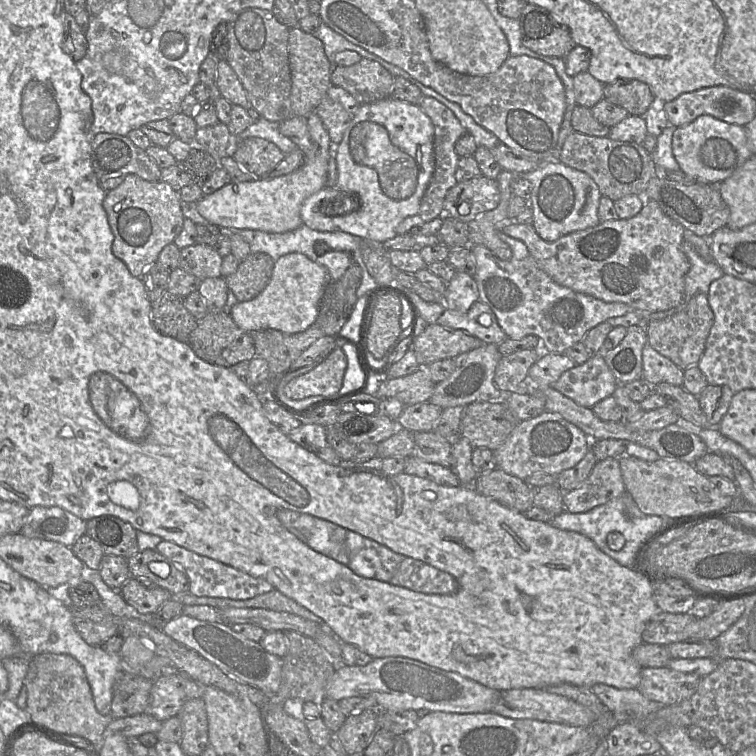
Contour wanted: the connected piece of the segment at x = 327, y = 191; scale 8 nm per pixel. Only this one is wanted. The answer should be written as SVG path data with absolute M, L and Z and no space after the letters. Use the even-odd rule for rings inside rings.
M327 185L303 202L300 211L303 225L320 232L333 232L338 230L331 219L333 216L342 216L337 206L332 206L330 210L324 209L323 207L319 211L321 201L336 190L338 190L338 187ZM327 214L330 216L326 216Z

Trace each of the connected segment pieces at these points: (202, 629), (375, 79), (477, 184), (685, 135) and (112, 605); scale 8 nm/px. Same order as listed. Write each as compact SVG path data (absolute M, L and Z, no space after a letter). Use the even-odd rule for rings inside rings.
M182 614L162 626L161 630L241 683L252 685L267 695L274 695L280 689L282 658L266 651L259 642L235 632L226 622L201 621Z
M362 57L359 62L351 66L334 66L331 73L331 83L343 88L360 105L364 105L392 98L394 76L380 63Z
M480 175L457 183L448 190L443 203L443 216L468 223L477 215L496 208L499 202L497 180Z
M710 115L677 127L672 136L672 152L680 170L689 178L706 185L718 185L736 172L754 154L749 149L745 128Z
M84 565L84 576L91 584L96 588L102 606L115 617L125 618L139 618L141 617L137 611L131 607L123 597L120 595L119 590L114 590L107 586L101 578L99 571L93 571L85 567Z

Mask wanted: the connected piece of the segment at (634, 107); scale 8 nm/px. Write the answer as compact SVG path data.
M618 79L604 85L604 98L633 116L643 116L655 104L650 87L637 79Z

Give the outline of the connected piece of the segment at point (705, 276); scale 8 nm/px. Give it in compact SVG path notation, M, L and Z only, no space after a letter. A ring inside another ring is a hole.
M684 241L683 251L690 263L690 269L685 277L684 295L684 301L689 301L697 294L707 295L711 283L721 278L724 272L714 260L703 259L692 246Z

